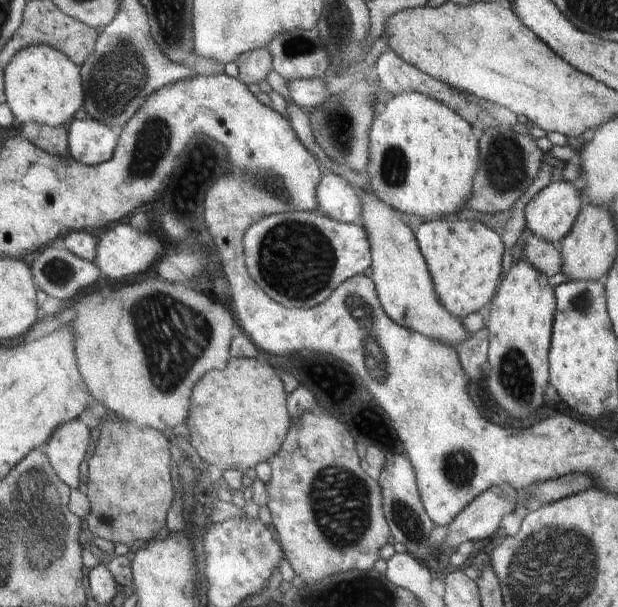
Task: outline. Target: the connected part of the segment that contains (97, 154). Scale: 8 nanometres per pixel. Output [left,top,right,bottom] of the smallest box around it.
[70,117,121,166]

